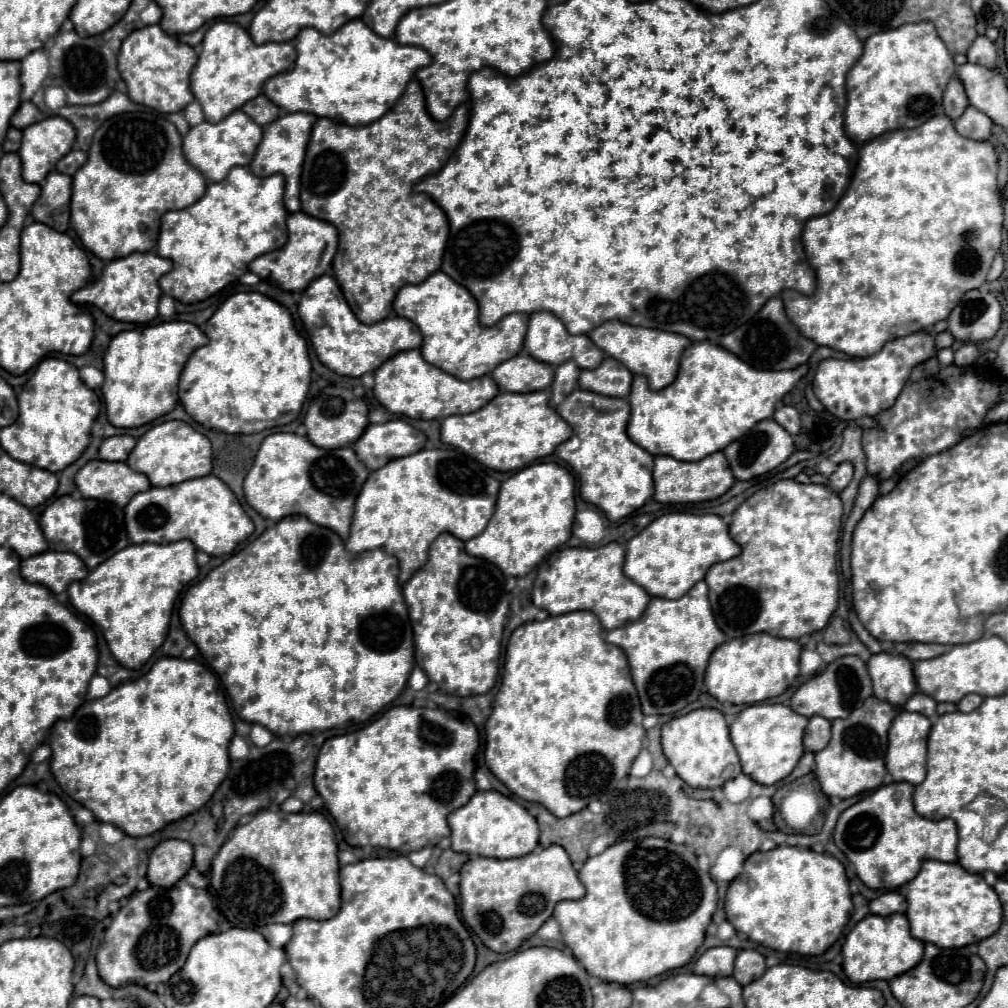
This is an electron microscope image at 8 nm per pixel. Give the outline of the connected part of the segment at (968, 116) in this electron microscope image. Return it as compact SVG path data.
M967 107L967 111L955 121L957 133L973 141L987 141L991 137L991 127L993 121L973 107Z

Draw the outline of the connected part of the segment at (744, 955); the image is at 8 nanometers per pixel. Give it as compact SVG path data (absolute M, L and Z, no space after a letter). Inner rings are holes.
M753 949L739 951L735 959L735 971L733 977L739 981L739 985L749 985L751 981L759 979L765 973L765 957Z

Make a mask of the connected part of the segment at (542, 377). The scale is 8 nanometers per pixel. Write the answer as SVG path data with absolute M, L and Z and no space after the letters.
M519 353L507 361L503 361L491 373L493 381L501 391L511 393L531 393L539 389L547 389L553 381L553 365L535 361L527 353Z

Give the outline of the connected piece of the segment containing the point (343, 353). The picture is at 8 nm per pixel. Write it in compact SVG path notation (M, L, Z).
M323 275L317 277L301 295L297 305L297 313L303 325L303 331L313 345L319 361L343 377L361 377L365 373L373 373L383 361L393 355L409 349L417 349L421 345L421 333L415 323L403 317L387 317L379 323L365 325L361 323L351 307L347 305L335 277Z

